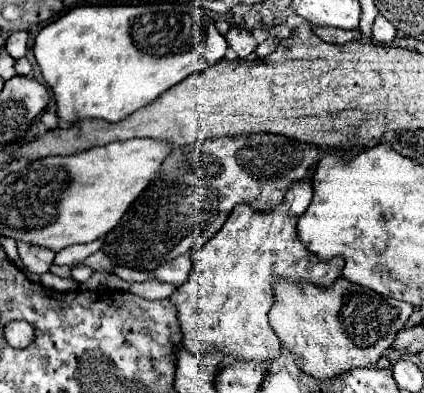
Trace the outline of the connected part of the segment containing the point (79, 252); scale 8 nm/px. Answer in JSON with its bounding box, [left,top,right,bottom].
[53,240,103,264]

